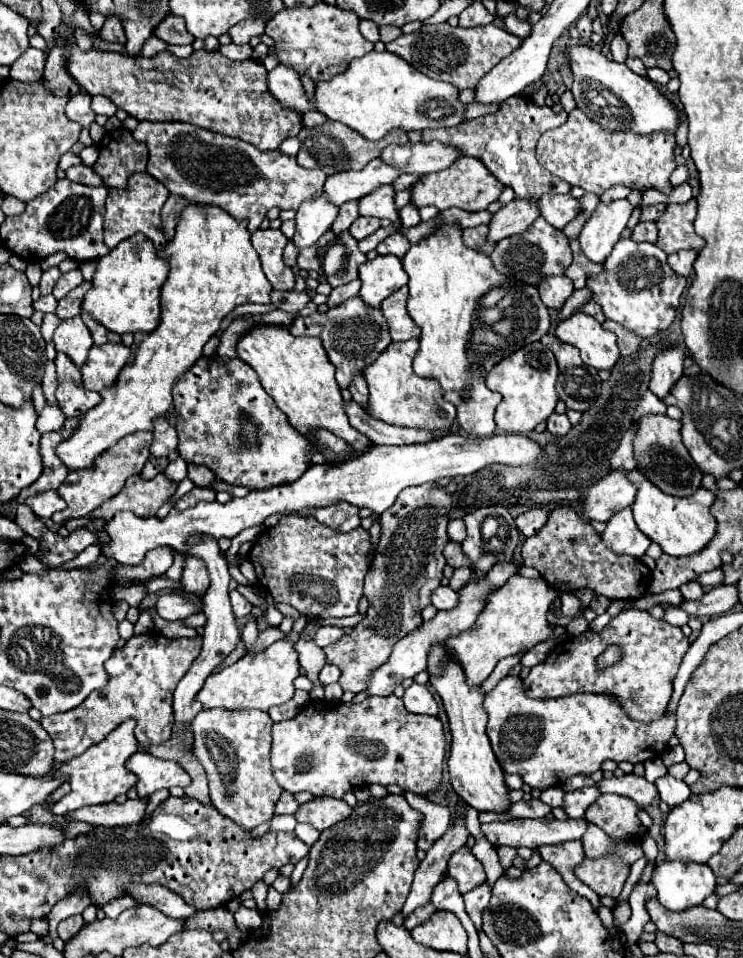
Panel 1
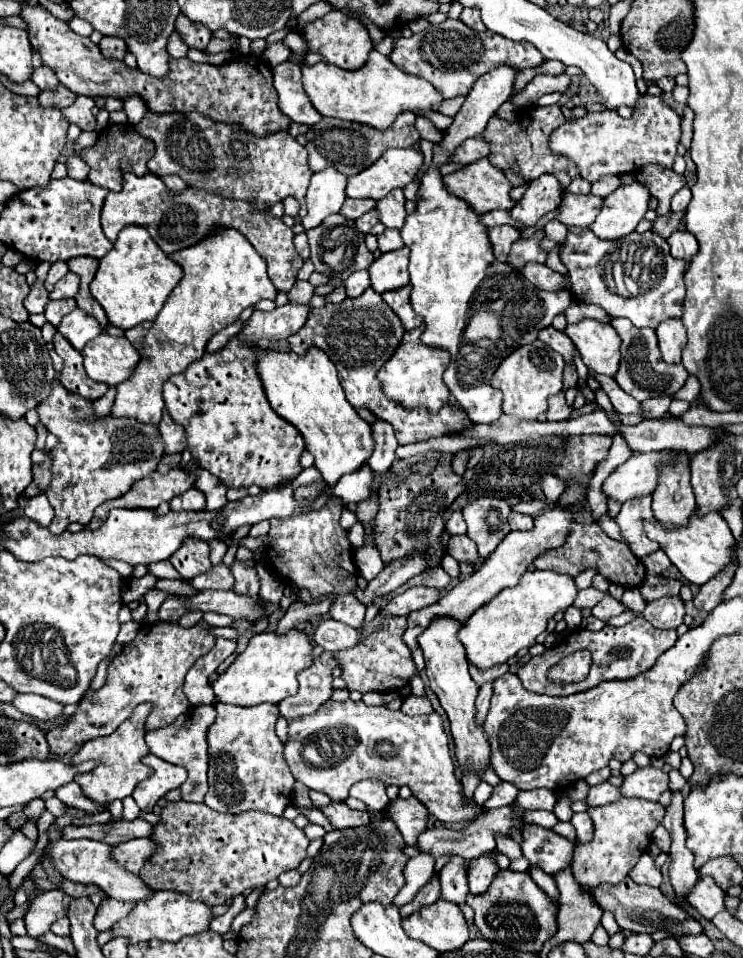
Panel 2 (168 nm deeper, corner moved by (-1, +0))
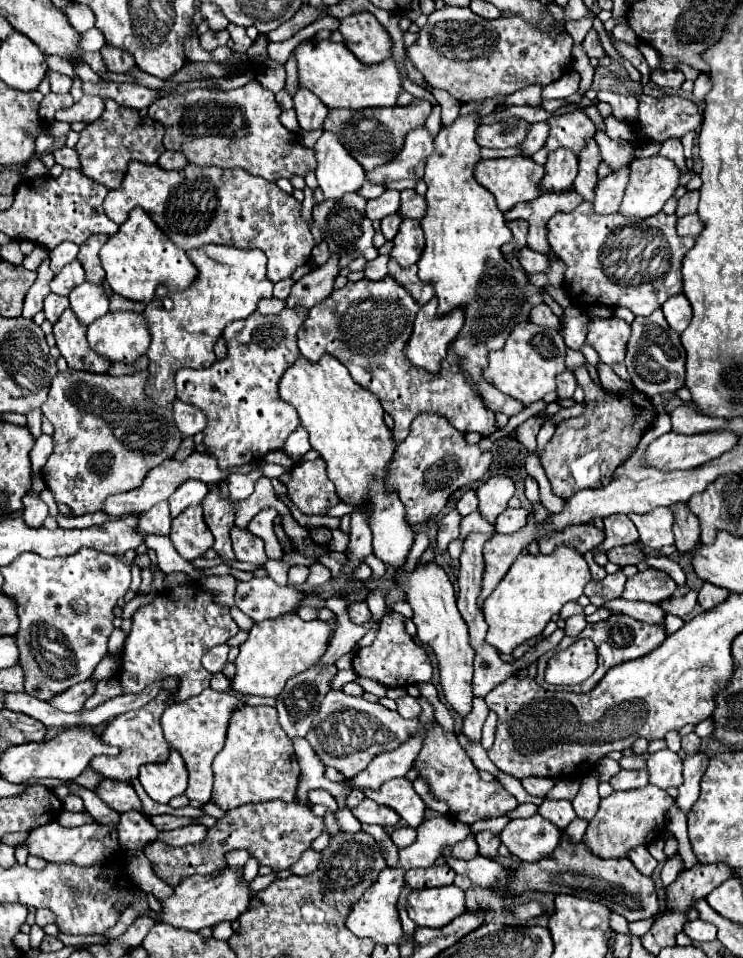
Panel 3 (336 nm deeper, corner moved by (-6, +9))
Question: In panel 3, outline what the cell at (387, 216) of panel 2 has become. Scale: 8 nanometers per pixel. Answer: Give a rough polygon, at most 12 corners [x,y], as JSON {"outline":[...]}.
{"outline":[[415,189],[401,191],[397,211],[405,219],[421,219],[425,197]]}

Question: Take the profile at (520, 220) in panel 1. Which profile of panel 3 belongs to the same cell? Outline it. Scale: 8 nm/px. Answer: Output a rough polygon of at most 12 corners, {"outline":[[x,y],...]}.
{"outline":[[551,151],[541,193],[567,191],[577,175],[577,155]]}

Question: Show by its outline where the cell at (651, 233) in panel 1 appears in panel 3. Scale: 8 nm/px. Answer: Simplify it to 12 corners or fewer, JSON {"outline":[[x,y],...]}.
{"outline":[[687,191],[679,199],[675,215],[697,211],[699,191]]}

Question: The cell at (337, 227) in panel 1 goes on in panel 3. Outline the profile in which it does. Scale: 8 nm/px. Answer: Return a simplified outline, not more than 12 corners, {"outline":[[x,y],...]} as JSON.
{"outline":[[365,181],[357,193],[365,199],[379,197],[385,187]]}

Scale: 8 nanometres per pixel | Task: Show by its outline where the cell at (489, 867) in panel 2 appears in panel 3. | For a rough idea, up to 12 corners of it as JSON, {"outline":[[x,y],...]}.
{"outline":[[479,831],[475,841],[481,857],[499,855],[501,841],[489,831]]}

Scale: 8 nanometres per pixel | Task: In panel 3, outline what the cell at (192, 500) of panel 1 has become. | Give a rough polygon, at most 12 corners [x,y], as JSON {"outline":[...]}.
{"outline":[[185,481],[169,497],[171,517],[201,505],[209,487],[203,481]]}

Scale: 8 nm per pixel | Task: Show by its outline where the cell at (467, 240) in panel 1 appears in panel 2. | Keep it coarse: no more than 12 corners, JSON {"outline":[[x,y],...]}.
{"outline":[[514,226],[490,228],[496,260],[506,262],[520,238]]}

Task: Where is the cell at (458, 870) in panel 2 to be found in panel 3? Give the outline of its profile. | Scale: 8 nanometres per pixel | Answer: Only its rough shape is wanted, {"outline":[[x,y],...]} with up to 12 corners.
{"outline":[[475,837],[453,847],[453,857],[471,861],[477,857]]}

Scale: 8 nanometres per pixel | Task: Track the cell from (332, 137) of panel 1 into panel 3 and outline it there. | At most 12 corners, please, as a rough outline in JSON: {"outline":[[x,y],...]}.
{"outline":[[431,103],[333,109],[333,131],[365,171],[393,159]]}

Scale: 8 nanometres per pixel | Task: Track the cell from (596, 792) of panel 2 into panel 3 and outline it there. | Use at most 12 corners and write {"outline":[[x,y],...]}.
{"outline":[[621,769],[609,779],[615,791],[645,787],[647,771]]}

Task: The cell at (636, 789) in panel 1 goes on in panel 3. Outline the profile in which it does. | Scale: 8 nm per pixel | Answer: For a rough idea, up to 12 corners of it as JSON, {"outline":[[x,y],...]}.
{"outline":[[669,749],[647,761],[649,785],[659,789],[683,783],[683,763]]}

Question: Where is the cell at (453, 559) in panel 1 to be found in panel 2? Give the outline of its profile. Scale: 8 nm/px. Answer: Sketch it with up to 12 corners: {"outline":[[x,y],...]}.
{"outline":[[452,536],[446,552],[458,562],[478,562],[476,544]]}

